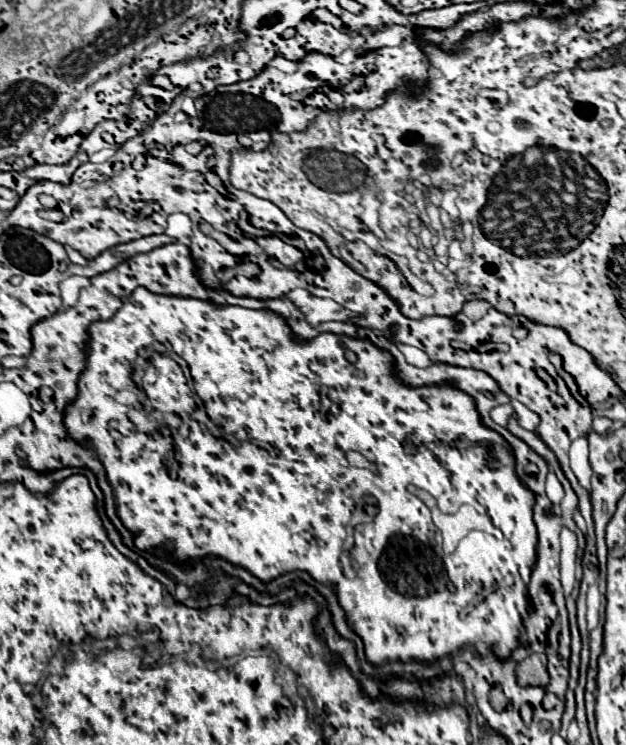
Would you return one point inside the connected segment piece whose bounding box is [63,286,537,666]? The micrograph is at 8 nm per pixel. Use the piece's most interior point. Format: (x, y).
(362, 530)

